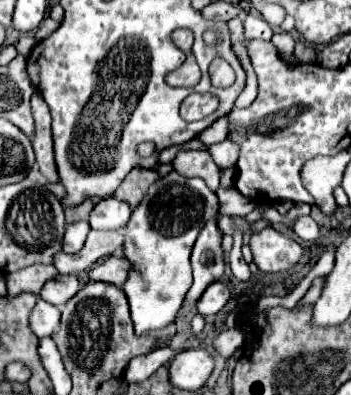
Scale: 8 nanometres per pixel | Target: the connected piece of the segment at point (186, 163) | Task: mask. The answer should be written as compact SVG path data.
M180 150L176 158L172 160L172 166L176 172L182 172L182 176L198 176L206 180L208 188L212 192L218 190L220 184L220 168L214 164L212 156L204 150L194 150L194 152L184 152Z

